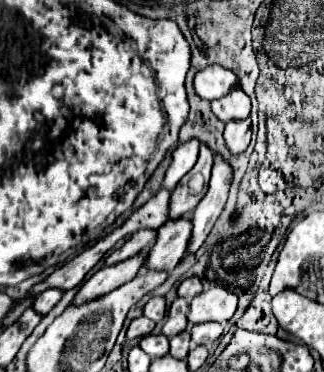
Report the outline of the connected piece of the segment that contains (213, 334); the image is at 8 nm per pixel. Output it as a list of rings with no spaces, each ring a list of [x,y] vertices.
[[[199,324],[199,326],[193,326],[191,338],[195,344],[209,344],[209,342],[215,342],[221,336],[221,332],[223,332],[221,324]]]

